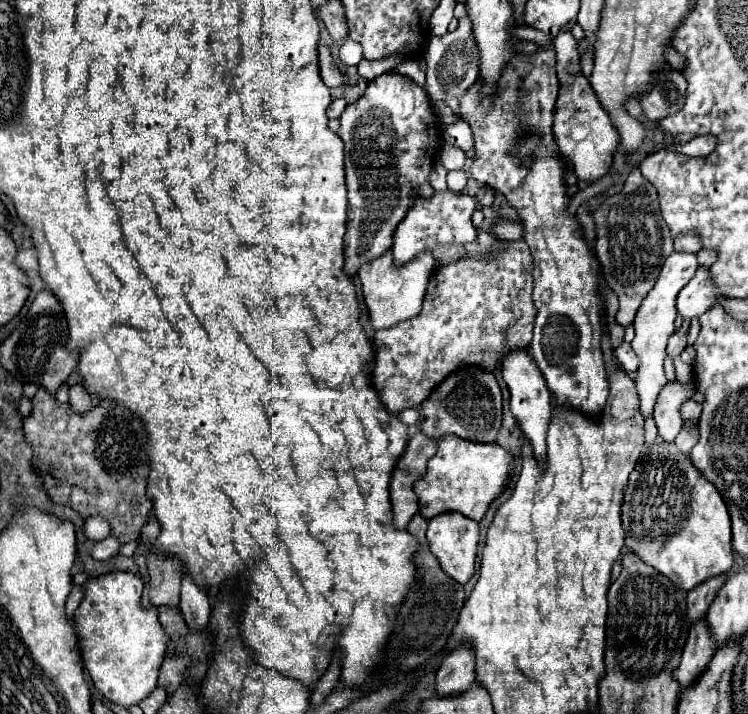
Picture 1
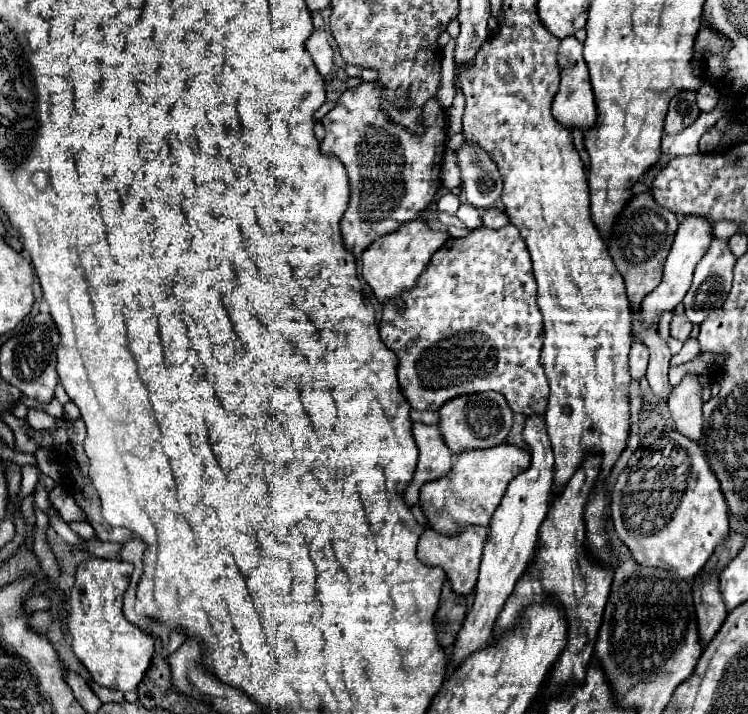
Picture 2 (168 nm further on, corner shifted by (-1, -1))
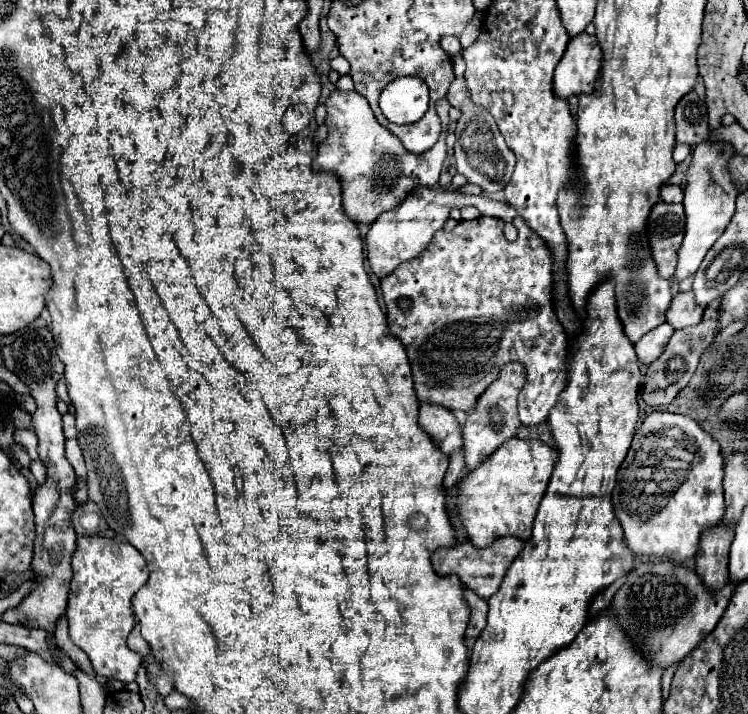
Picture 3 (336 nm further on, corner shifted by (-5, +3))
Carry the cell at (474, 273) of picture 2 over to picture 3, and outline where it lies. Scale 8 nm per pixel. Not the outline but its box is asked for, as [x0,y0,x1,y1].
[380,215,568,425]

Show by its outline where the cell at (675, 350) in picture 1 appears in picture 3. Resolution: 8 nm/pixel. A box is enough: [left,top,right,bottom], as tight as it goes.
[666,291,704,329]

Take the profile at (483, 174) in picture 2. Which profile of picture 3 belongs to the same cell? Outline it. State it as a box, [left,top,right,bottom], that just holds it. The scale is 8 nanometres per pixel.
[446,77,514,193]

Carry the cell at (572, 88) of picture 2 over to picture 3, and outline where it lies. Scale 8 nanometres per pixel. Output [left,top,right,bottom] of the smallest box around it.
[554,33,602,99]

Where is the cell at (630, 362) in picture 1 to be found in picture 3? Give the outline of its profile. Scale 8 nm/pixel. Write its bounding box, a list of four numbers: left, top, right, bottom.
[634,323,674,365]

